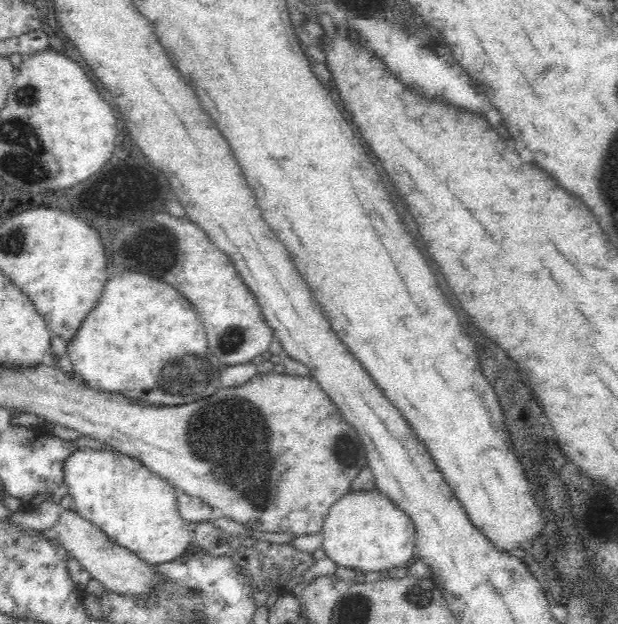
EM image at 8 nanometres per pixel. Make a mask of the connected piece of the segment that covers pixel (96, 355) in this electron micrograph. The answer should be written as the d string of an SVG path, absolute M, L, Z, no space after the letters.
M121 272L113 276L78 330L68 355L74 372L85 386L99 393L120 394L131 401L155 406L187 405L199 402L220 387L221 361L209 347L204 324L190 303L165 282L153 282L143 274Z

